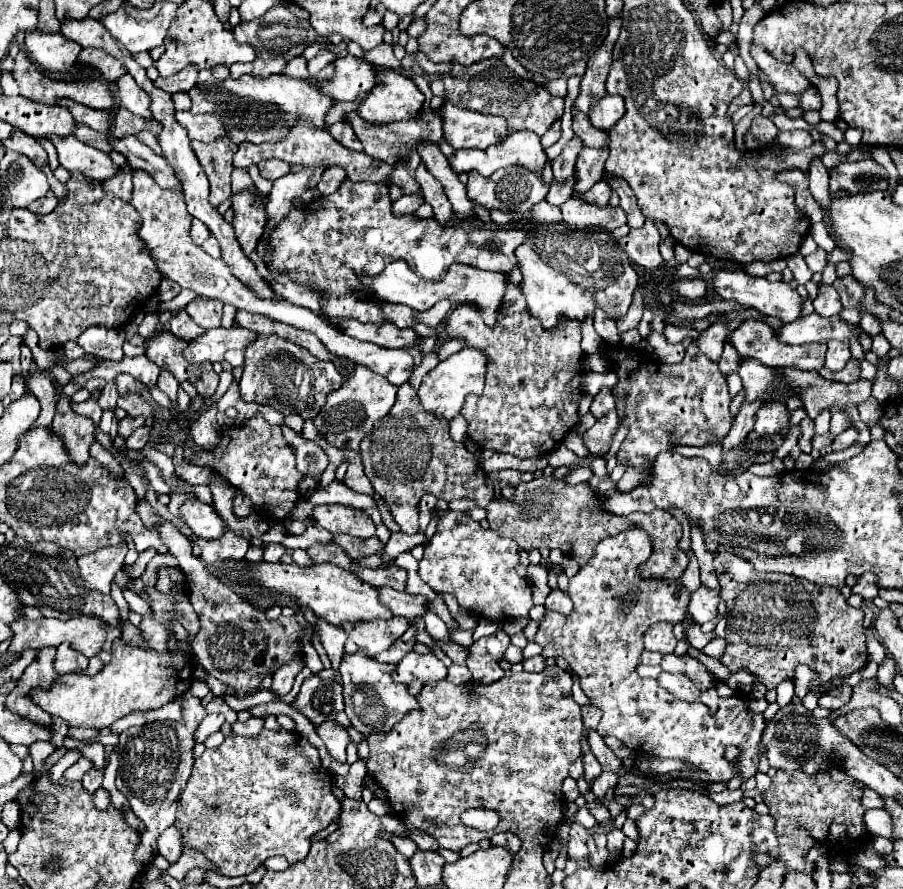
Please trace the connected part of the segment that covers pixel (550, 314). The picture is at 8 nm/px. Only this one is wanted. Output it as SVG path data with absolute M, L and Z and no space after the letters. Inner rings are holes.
M566 223L534 225L524 237L524 243L516 249L516 257L522 269L522 295L526 297L530 313L542 321L546 329L556 327L558 317L566 315L570 319L584 319L594 315L596 309L604 309L608 317L618 319L626 313L632 293L638 285L632 261L622 253L616 237L602 229L570 229Z

